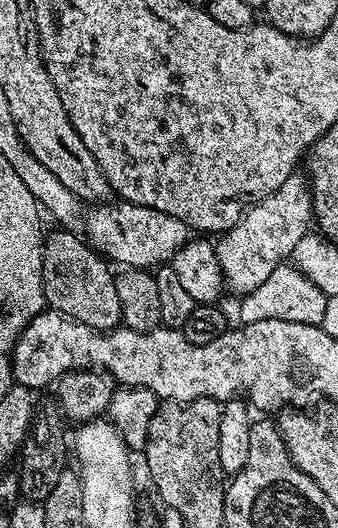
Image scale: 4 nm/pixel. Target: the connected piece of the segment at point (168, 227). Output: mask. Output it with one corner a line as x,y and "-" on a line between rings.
123,199
113,202
94,208
84,219
84,228
86,227
86,234
84,235
88,244
107,260
114,263
116,261
118,265
129,268
154,267
171,260
173,254
187,241
187,226
180,220
174,219
173,216
166,215
165,212
155,211
154,208
132,204

